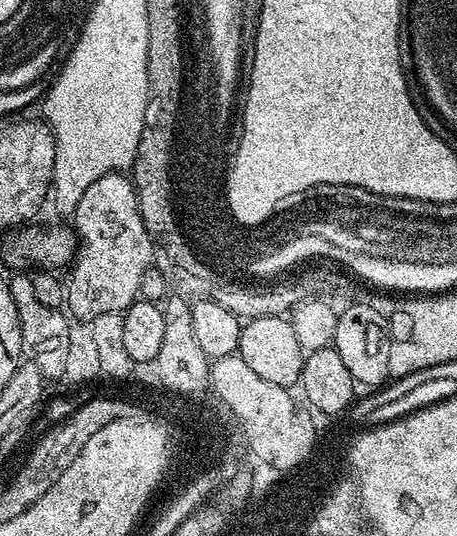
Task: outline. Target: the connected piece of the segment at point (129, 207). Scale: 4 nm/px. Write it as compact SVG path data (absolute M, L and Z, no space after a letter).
M123 173L107 174L94 180L90 188L82 192L82 200L78 200L74 217L76 217L74 233L78 239L78 257L71 267L72 279L67 279L66 282L66 306L77 323L91 324L103 313L122 312L135 302L139 295L141 278L146 268L153 265L156 246L143 224L133 180Z

